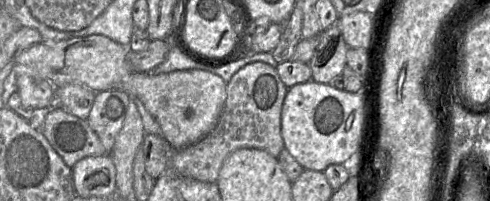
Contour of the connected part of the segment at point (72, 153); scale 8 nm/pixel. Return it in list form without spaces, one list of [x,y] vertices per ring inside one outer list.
[[[58,105],[45,112],[41,132],[70,168],[85,157],[107,154],[87,120],[70,114]]]

